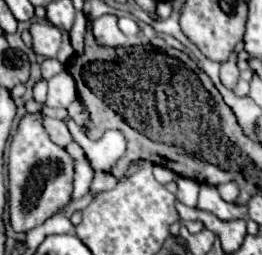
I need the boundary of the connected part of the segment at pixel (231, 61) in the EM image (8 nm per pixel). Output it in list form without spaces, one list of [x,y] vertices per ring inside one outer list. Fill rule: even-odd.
[[[232,54],[232,56],[222,64],[220,80],[222,80],[222,84],[224,84],[228,90],[234,90],[236,84],[238,84],[238,78],[240,78],[240,72],[238,72],[238,68],[236,68],[236,54]]]

